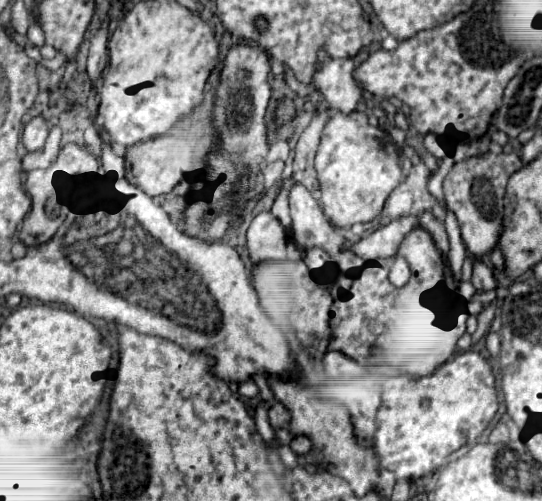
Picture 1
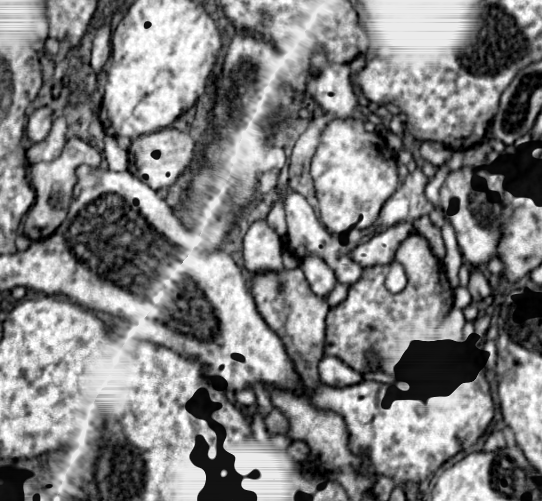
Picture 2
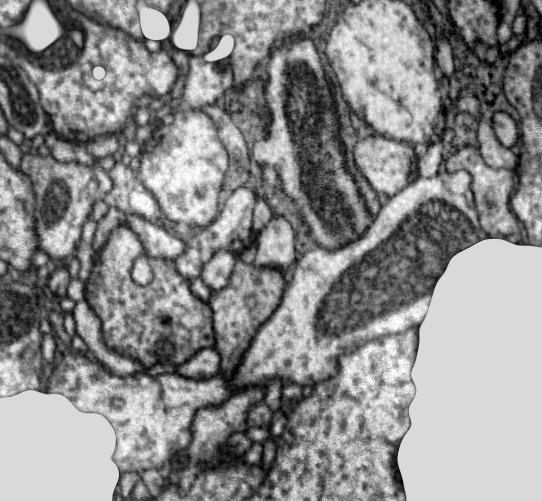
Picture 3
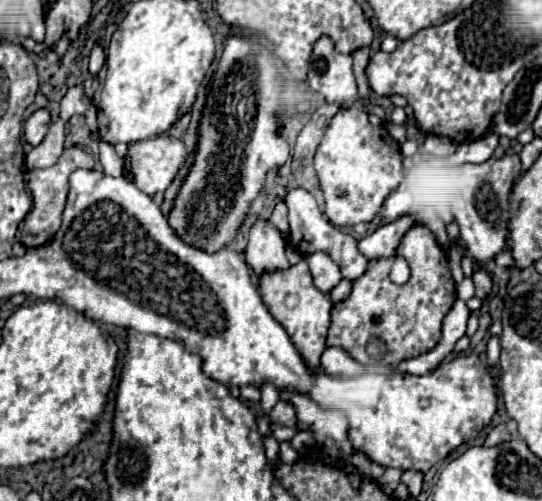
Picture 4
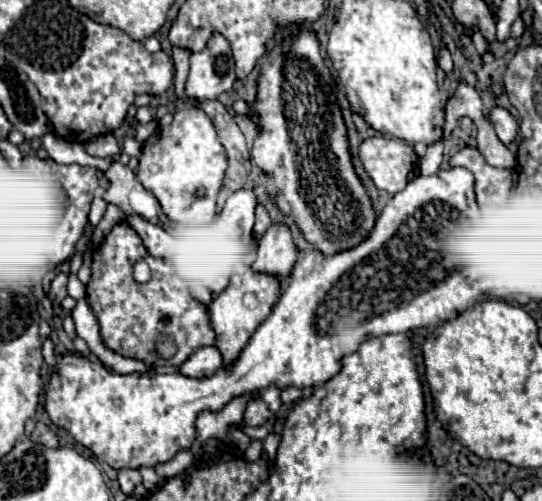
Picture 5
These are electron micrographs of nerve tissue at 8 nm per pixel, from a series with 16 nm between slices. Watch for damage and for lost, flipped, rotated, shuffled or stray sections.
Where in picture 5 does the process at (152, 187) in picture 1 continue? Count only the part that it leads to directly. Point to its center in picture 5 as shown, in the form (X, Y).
(392, 164)

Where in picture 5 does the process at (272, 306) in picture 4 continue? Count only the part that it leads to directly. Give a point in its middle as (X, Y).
(234, 317)

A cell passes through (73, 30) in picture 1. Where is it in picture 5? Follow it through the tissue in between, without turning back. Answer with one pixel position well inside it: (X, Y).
(471, 10)

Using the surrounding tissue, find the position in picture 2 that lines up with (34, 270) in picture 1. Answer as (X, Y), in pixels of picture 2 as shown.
(38, 263)

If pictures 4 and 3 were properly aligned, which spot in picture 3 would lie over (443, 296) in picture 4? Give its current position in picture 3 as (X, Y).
(98, 296)

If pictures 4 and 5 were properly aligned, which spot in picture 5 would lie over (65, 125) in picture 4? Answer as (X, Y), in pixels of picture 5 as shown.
(476, 125)

